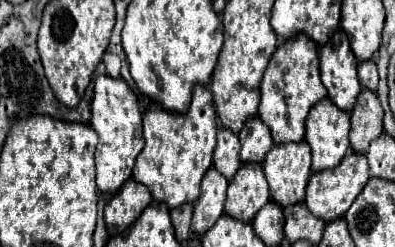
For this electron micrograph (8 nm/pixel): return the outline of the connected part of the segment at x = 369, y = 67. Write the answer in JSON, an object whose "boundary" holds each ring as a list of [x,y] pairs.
{"boundary":[[[365,61],[365,63],[359,63],[359,81],[365,89],[371,89],[371,91],[377,91],[377,67],[373,61]]]}

